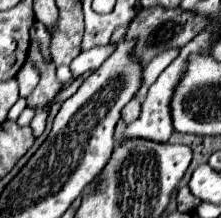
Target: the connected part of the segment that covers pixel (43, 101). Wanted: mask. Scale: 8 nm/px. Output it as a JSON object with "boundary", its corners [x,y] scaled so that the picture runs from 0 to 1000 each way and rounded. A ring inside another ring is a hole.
{"boundary":[[[140,193],[131,211],[131,248],[122,248],[122,275],[158,303],[158,321],[176,330],[176,385],[158,394],[158,413],[122,440],[122,495],[149,495],[158,505],[158,532],[140,550],[140,587],[149,587],[149,615],[158,633],[176,633],[204,596],[204,569],[213,569],[213,532],[222,532],[222,495],[249,459],[249,440],[276,422],[285,385],[258,367],[249,349],[249,303],[240,284],[213,284],[186,248],[186,202],[176,193]]]}

